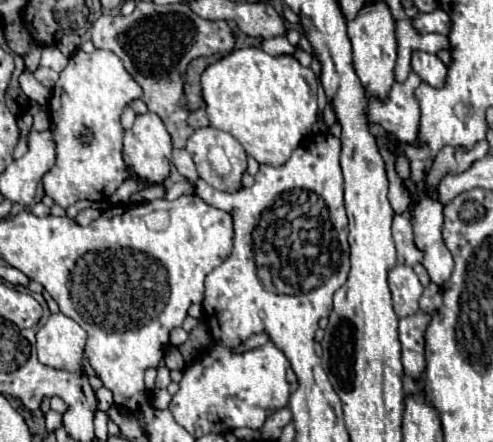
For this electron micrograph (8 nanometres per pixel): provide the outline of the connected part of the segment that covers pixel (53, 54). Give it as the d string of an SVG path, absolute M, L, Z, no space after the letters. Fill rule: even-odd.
M56 46L42 48L42 56L40 56L42 66L48 66L48 68L52 68L56 72L62 72L66 68L66 62L68 62L68 58Z

